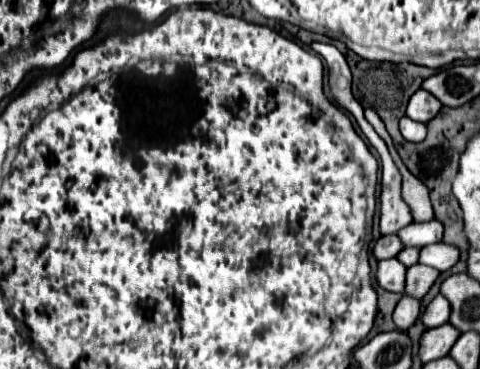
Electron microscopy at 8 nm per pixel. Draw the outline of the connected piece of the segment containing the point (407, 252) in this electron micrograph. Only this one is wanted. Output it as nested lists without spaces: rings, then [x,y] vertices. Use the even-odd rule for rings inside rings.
[[[403,248],[397,256],[397,260],[403,264],[403,266],[413,266],[417,264],[417,258],[419,258],[419,248]]]

